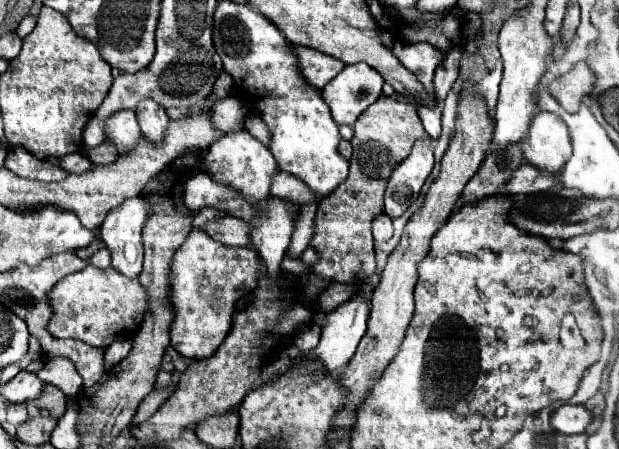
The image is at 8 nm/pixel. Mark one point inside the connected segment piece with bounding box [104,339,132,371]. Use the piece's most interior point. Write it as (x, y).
(117, 351)

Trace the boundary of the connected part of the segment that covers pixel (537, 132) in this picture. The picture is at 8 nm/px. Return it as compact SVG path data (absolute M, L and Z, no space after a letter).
M536 113L528 137L522 139L520 145L528 165L550 175L558 175L572 155L568 129L562 119L552 113Z

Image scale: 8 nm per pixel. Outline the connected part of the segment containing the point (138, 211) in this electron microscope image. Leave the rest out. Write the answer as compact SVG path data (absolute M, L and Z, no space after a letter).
M132 197L132 199L126 199L120 207L114 207L102 227L98 229L98 235L100 239L104 241L106 247L100 247L92 257L90 257L90 263L96 265L98 269L106 269L110 267L110 253L112 253L112 267L118 269L120 273L128 275L128 277L138 277L140 271L142 271L142 237L140 237L140 231L144 227L144 221L146 221L146 215L148 215L148 203L140 197Z

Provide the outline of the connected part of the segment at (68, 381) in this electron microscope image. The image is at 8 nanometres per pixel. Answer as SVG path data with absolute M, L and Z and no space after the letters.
M57 357L52 361L48 359L46 365L40 369L38 377L62 389L62 393L68 399L76 399L82 393L82 379L78 377L76 365L70 359L64 359L64 357Z

